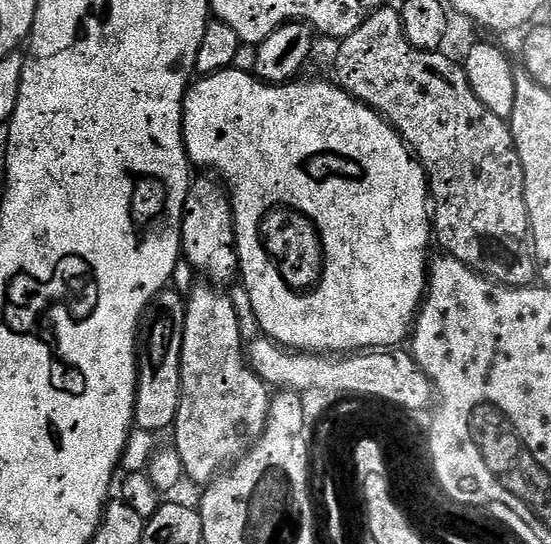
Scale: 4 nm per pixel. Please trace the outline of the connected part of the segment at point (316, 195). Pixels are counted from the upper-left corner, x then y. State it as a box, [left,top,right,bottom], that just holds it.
[181,68,434,354]

